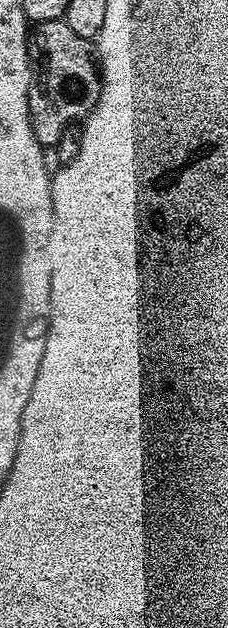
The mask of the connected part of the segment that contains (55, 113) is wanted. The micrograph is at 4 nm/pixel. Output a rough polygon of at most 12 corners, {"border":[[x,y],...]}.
{"border":[[62,18],[34,23],[29,116],[53,148],[99,99],[97,54]]}

